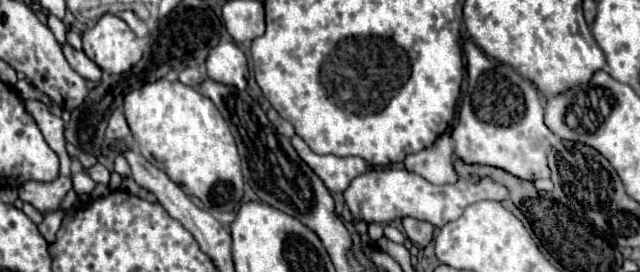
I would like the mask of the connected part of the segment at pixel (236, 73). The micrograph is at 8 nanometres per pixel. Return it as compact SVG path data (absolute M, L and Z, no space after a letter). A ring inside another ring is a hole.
M218 43L214 49L210 49L206 69L208 77L212 77L214 81L246 89L246 55L236 47L236 43Z

